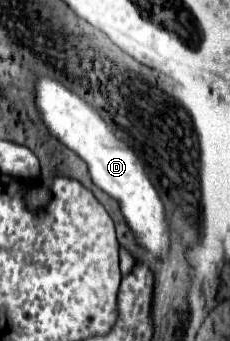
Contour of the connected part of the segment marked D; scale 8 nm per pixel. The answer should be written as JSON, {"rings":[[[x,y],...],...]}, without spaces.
{"rings":[[[39,78],[35,86],[35,102],[51,134],[87,162],[93,184],[119,200],[121,212],[135,232],[137,242],[153,252],[153,256],[163,258],[169,248],[169,226],[165,218],[165,208],[135,152],[107,128],[105,120],[87,102],[83,102],[63,84],[51,78]]]}

